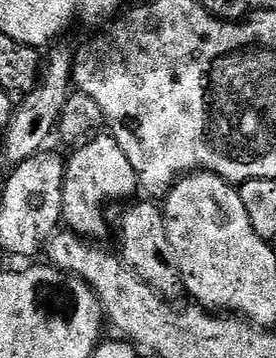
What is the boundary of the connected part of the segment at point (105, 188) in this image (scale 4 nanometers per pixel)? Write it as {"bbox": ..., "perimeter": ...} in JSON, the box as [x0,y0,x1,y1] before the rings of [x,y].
{"bbox":[64,136,140,240],"perimeter":[[[101,136],[73,149],[67,155],[66,165],[64,222],[75,234],[81,234],[89,240],[104,240],[100,238],[108,234],[108,218],[104,215],[108,198],[131,199],[131,194],[137,193],[140,181],[134,172],[134,164],[130,164],[126,152],[122,152],[115,138]]]}

